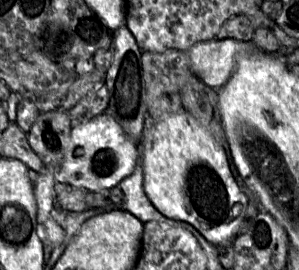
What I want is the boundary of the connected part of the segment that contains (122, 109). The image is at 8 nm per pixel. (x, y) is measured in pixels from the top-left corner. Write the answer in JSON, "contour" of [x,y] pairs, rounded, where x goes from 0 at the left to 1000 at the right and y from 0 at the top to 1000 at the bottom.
{"contour":[[[421,89],[375,119],[378,219],[355,270],[351,315],[361,333],[365,385],[355,415],[405,467],[421,504],[455,537],[488,467],[495,411],[492,352],[475,248],[472,185]]]}

